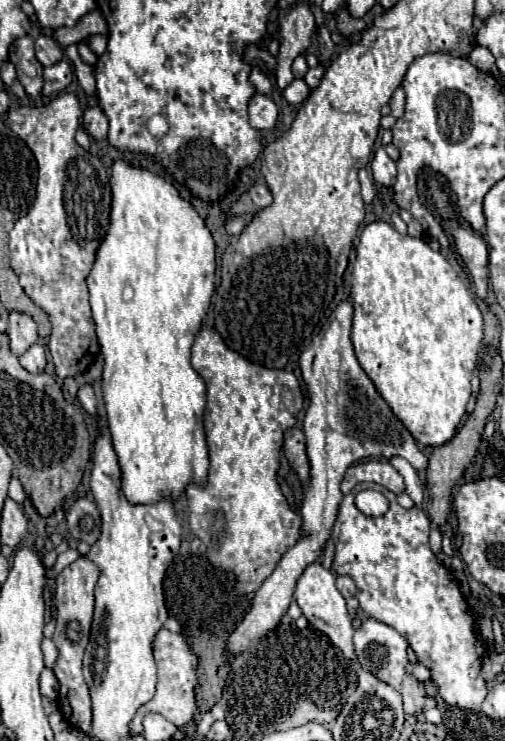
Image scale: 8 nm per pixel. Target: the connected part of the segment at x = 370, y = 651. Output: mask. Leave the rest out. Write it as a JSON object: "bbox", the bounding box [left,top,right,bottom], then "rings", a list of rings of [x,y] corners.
{"bbox":[353,618,427,716],"rings":[[[367,618],[367,620],[363,620],[361,628],[355,630],[353,646],[355,646],[357,662],[365,670],[369,670],[375,678],[379,678],[381,682],[393,686],[401,694],[401,698],[403,698],[403,710],[405,710],[407,716],[423,714],[427,692],[425,692],[423,682],[417,680],[411,672],[407,672],[407,666],[409,666],[407,648],[409,648],[409,644],[407,644],[407,640],[397,630],[393,630],[391,626],[387,626],[383,622],[377,622],[373,618]]]}

